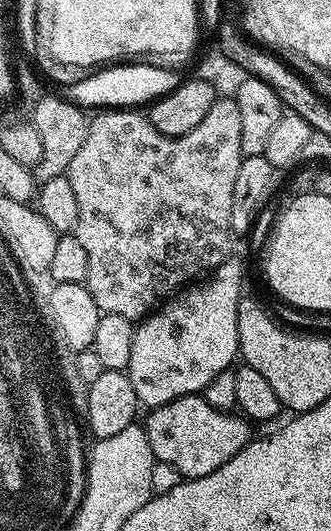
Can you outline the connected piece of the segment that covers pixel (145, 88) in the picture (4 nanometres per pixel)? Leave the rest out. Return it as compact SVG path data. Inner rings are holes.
M127 61L98 68L77 84L62 86L59 91L60 98L84 109L135 109L143 104L149 105L179 86L181 77L173 71L147 63L150 62Z

